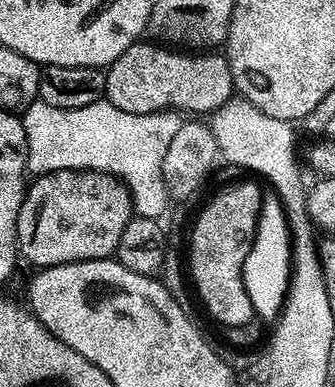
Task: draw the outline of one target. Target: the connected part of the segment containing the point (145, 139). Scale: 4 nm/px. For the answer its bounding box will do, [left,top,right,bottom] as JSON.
[21,100,181,219]

